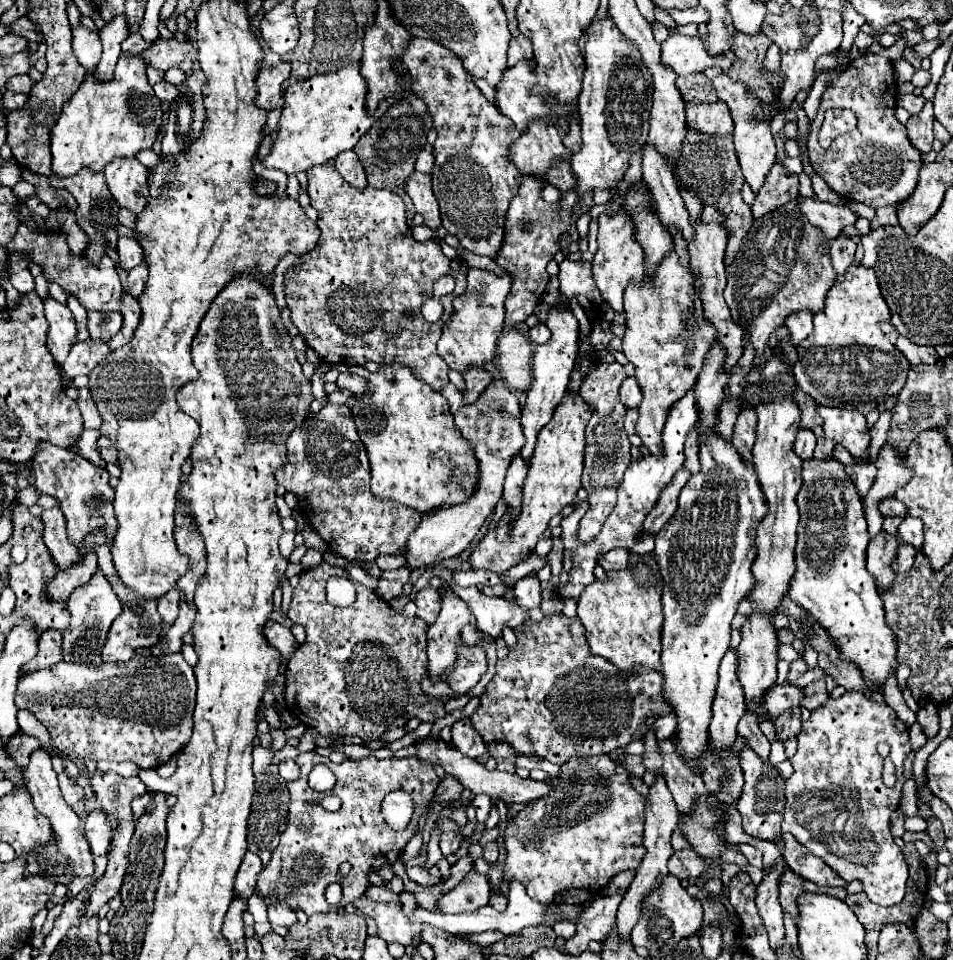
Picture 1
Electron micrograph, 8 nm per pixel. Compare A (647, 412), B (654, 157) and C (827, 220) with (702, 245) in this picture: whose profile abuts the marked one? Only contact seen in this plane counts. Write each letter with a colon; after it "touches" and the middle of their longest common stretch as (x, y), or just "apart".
A: touches (697, 292)
B: touches (689, 216)
C: apart

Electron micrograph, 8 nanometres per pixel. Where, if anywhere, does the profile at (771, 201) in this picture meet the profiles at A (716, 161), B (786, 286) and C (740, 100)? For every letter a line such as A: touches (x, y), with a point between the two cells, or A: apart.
A: touches (751, 212)
B: touches (776, 208)
C: touches (766, 176)

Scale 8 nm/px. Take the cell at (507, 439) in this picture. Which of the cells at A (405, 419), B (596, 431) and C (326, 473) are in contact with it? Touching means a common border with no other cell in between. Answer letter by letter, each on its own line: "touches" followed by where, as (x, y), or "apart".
A: touches (473, 452)
B: apart
C: touches (411, 533)

